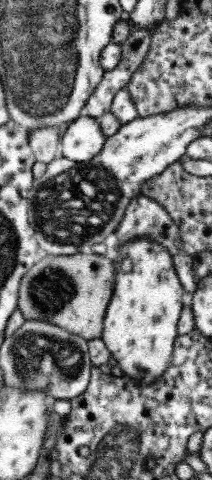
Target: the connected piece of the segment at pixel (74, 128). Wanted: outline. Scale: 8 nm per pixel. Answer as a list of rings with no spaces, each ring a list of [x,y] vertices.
[[[82,113],[68,123],[61,136],[61,157],[73,162],[90,161],[103,146],[103,141],[105,136],[101,134],[98,121]]]

